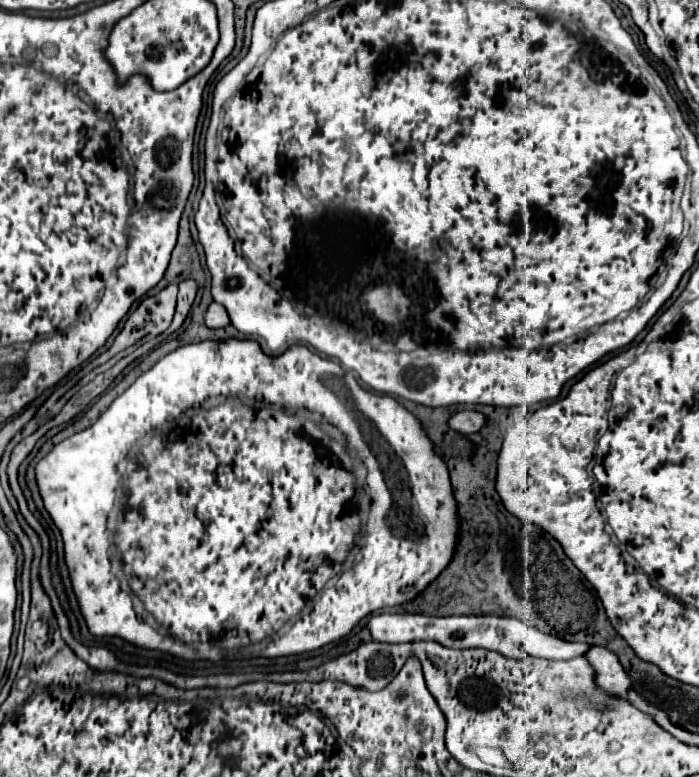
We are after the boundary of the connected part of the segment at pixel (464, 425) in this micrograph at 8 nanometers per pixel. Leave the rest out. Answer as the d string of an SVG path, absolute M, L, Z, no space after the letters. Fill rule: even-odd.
M458 411L448 419L448 427L458 433L476 433L484 425L484 415L478 411Z

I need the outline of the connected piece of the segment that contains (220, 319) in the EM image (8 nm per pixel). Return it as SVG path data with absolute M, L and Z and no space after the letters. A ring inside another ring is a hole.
M210 303L206 315L204 315L204 323L206 327L212 327L212 329L218 329L218 327L226 327L230 323L228 315L226 315L226 309L218 303Z

